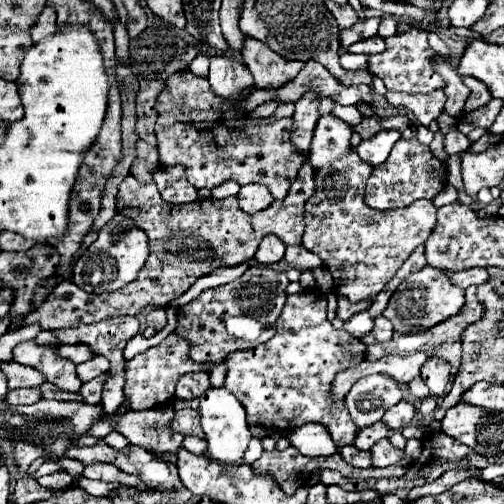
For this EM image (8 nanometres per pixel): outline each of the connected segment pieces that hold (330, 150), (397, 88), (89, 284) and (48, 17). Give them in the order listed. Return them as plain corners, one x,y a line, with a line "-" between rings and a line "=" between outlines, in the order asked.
334,113
322,115
314,129
314,137
308,151
310,165
314,169
320,169
348,155
352,151
350,137
352,137
352,127
346,121
342,121
=
400,21
396,35
386,39
386,51
368,57
368,67
374,75
382,79
388,91
427,94
444,87
444,83
440,83
440,77
432,71
432,65
428,63
430,57
432,47
428,45
426,31
420,31
420,27
412,27
408,21
=
116,213
100,231
98,239
80,255
72,281
88,293
112,293
134,281
148,259
148,235
126,215
=
44,5
40,11
34,27
32,27
32,41
38,43
38,39
44,39
44,35
50,35
56,29
56,9
52,5

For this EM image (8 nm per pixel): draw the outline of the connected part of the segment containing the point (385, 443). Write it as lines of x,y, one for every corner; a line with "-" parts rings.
380,439
376,447
372,447
372,465
374,467
388,467
404,459
404,451
392,447
388,439

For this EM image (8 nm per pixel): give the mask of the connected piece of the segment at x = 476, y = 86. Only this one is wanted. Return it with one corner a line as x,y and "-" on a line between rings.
464,77
464,85
470,89
470,95
464,105
464,113
472,113
472,111
484,107
492,99
488,87
484,87
484,83
476,81
474,77

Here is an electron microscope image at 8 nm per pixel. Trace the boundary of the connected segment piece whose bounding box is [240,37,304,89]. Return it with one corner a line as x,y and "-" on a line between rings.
254,37
244,39
240,53
254,77
256,87
266,87
266,89
278,89
284,83
292,81
304,65
302,61
290,61
276,55
266,43

